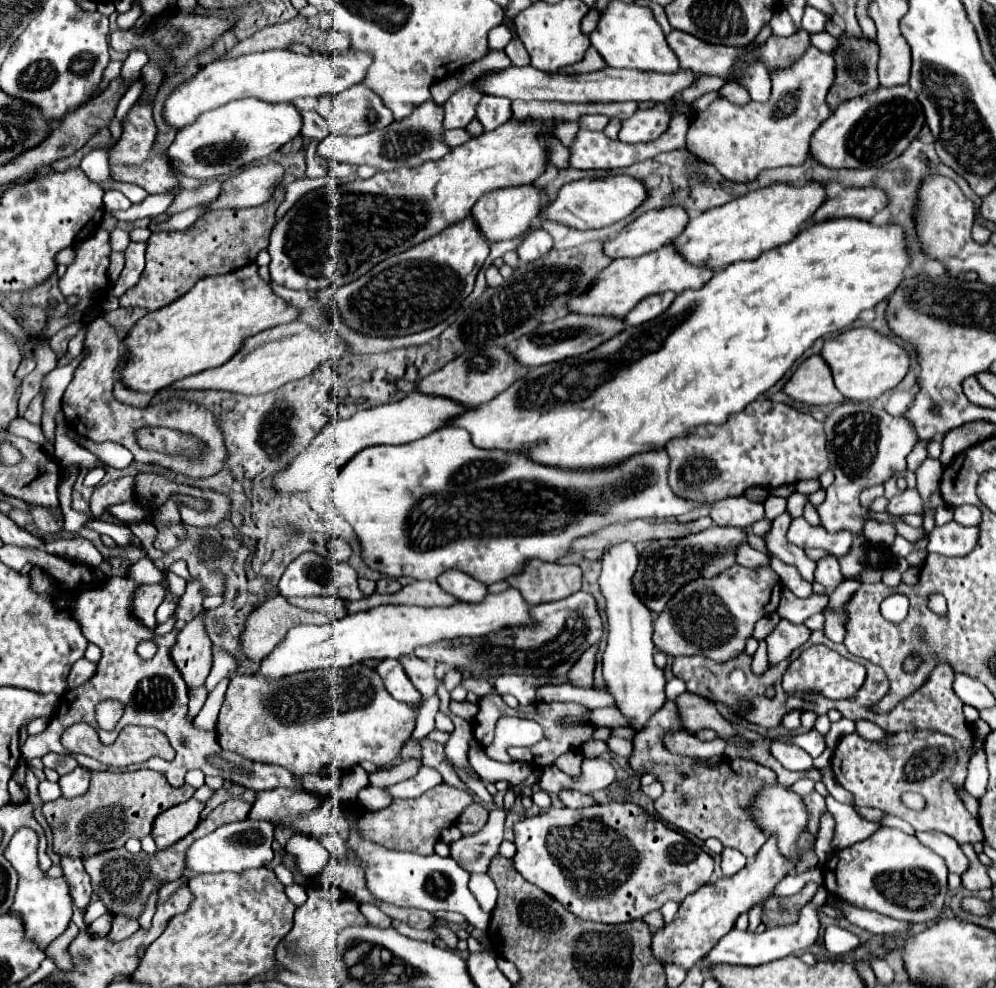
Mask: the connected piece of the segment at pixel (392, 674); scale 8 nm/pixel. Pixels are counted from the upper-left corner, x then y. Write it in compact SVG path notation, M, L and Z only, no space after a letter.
M389 659L389 661L381 661L377 667L377 673L381 675L385 689L391 693L393 699L403 701L411 707L417 707L421 701L419 691L415 689L415 685L409 681L407 673L403 671L399 659Z

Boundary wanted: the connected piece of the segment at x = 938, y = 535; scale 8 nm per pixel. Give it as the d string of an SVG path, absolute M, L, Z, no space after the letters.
M951 521L951 525L935 527L929 533L927 551L947 557L965 557L973 551L977 539L979 539L977 527L963 527L957 521Z

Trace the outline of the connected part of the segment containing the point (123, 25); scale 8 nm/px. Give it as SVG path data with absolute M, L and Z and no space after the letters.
M135 1L131 11L121 13L121 15L117 17L117 25L119 25L119 29L131 29L139 17L141 17L141 7L139 7L139 3Z

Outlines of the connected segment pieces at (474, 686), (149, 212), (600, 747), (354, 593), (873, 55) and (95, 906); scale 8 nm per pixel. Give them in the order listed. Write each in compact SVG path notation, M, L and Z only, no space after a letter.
M475 677L465 679L465 689L477 693L479 697L485 697L485 695L495 693L495 691L493 691L493 685L491 685L489 681L485 681L485 679L475 679Z
M149 195L141 203L131 205L127 211L107 213L107 215L111 215L117 221L137 221L137 219L143 219L143 217L155 217L155 215L161 215L171 205L173 199L175 199L175 195L157 195L157 197Z
M589 741L589 743L585 743L583 747L581 747L581 753L585 755L585 757L599 757L599 755L603 755L603 753L607 753L609 749L607 749L607 743L605 741Z
M305 553L297 557L283 573L279 581L279 591L283 597L317 597L317 595L331 595L339 599L363 599L365 595L357 587L357 571L347 563L333 563L329 557L319 557L317 553Z
M841 35L837 37L837 47L833 51L833 59L835 59L835 79L833 85L827 93L827 103L831 109L835 109L839 103L837 101L845 101L851 97L859 97L867 91L873 91L879 87L879 79L877 79L877 59L879 59L879 45L861 37L849 37L849 35Z
M99 899L99 901L93 901L93 903L89 905L89 909L87 909L85 925L87 925L87 923L91 923L91 921L95 921L97 917L101 917L105 911L107 911L107 907L105 907L105 903L103 903L101 899Z

